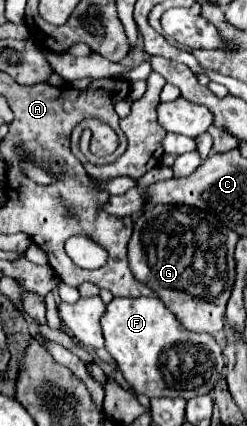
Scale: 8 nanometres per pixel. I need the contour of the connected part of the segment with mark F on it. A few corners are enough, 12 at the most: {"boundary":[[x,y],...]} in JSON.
{"boundary":[[113,298],[105,350],[137,394],[209,394],[225,362],[159,298]]}

